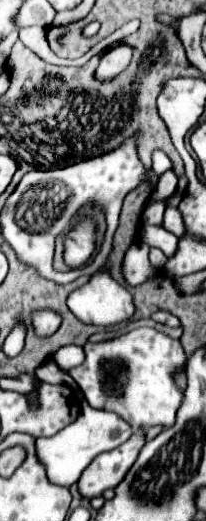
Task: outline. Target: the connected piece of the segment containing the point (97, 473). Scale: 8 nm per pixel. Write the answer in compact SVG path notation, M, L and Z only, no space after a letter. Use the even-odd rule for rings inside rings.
M145 429L135 431L127 445L119 445L111 453L103 453L103 457L95 457L95 461L91 461L91 465L83 471L81 479L77 481L79 493L85 499L101 497L105 489L115 489L123 481L125 473L135 463L139 449L145 445L143 433Z

